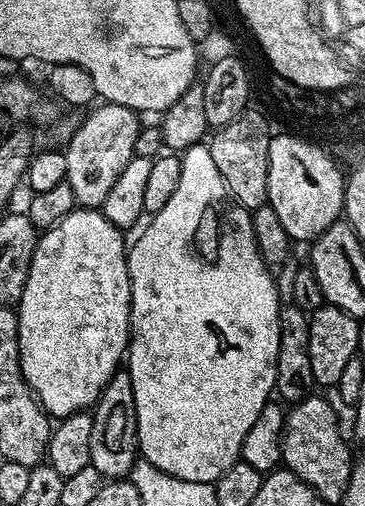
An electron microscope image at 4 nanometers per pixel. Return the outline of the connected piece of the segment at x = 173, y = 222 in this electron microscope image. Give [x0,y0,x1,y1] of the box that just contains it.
[126,143,282,485]

